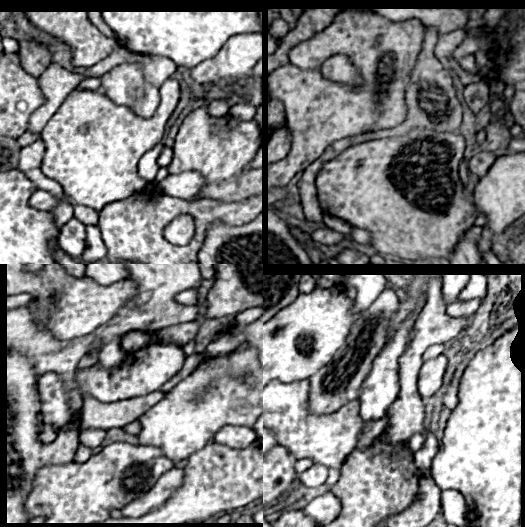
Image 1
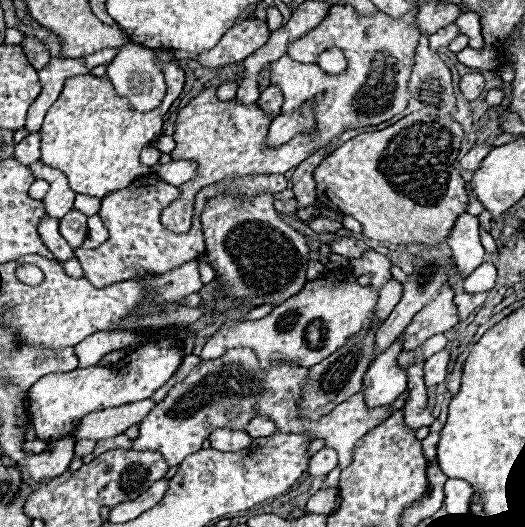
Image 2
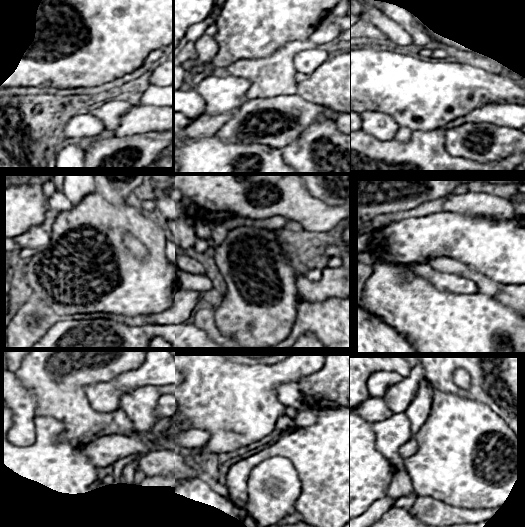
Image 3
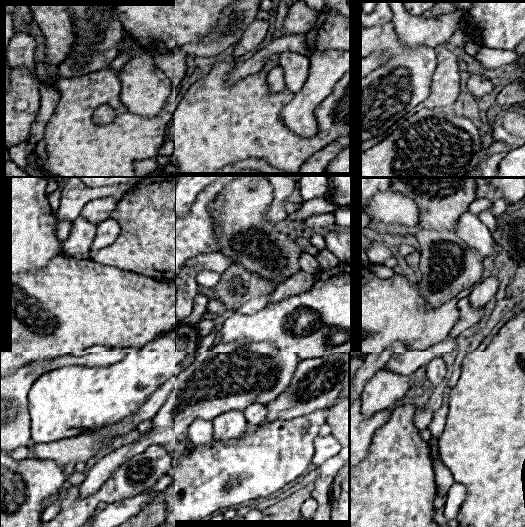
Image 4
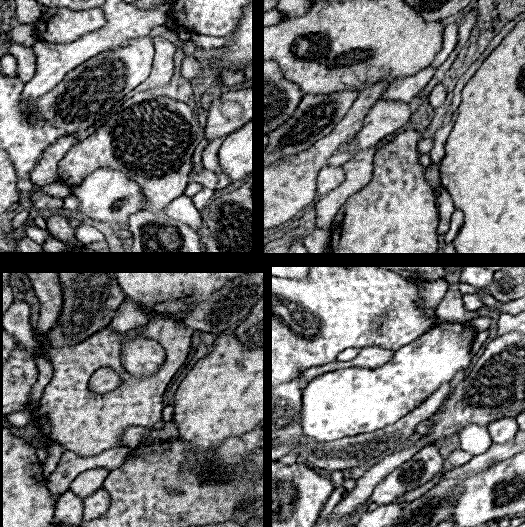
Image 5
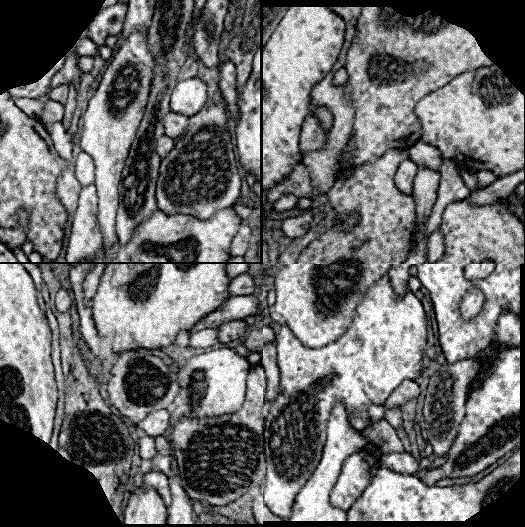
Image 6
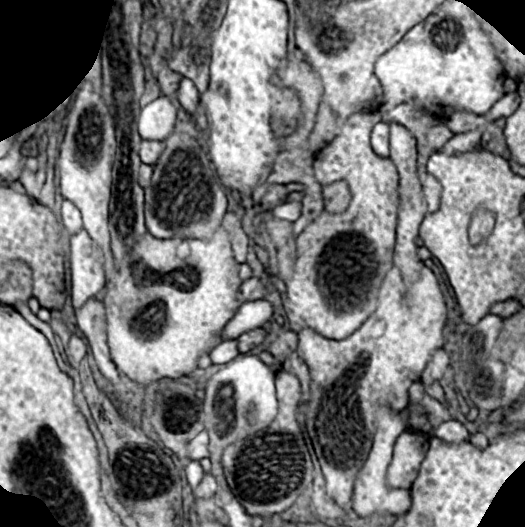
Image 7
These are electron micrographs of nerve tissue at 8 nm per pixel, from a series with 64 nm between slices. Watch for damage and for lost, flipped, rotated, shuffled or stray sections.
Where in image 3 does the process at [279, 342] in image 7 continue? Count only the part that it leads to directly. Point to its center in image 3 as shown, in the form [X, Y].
[187, 263]

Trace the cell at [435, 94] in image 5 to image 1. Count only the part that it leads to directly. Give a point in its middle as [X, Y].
[430, 380]

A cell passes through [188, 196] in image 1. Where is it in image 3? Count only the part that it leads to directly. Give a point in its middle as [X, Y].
[289, 393]

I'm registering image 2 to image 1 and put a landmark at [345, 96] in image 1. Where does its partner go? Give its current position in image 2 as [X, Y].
[340, 88]

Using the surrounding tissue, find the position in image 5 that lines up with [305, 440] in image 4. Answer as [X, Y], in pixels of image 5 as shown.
[308, 174]

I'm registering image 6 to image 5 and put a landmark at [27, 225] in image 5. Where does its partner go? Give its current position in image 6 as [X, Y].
[253, 305]

